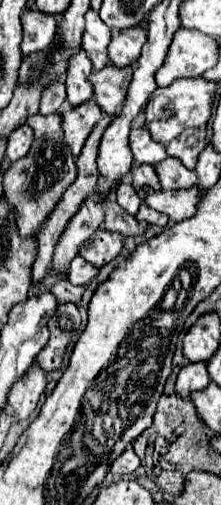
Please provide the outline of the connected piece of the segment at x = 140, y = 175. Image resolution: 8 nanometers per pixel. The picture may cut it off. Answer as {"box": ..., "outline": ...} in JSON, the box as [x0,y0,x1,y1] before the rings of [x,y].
{"box":[131,165,161,199],"outline":[[[133,165],[131,179],[133,179],[133,189],[137,191],[137,195],[141,199],[145,197],[145,189],[147,187],[153,187],[155,191],[161,189],[159,177],[157,177],[157,173],[155,173],[155,169],[151,165]]]}

